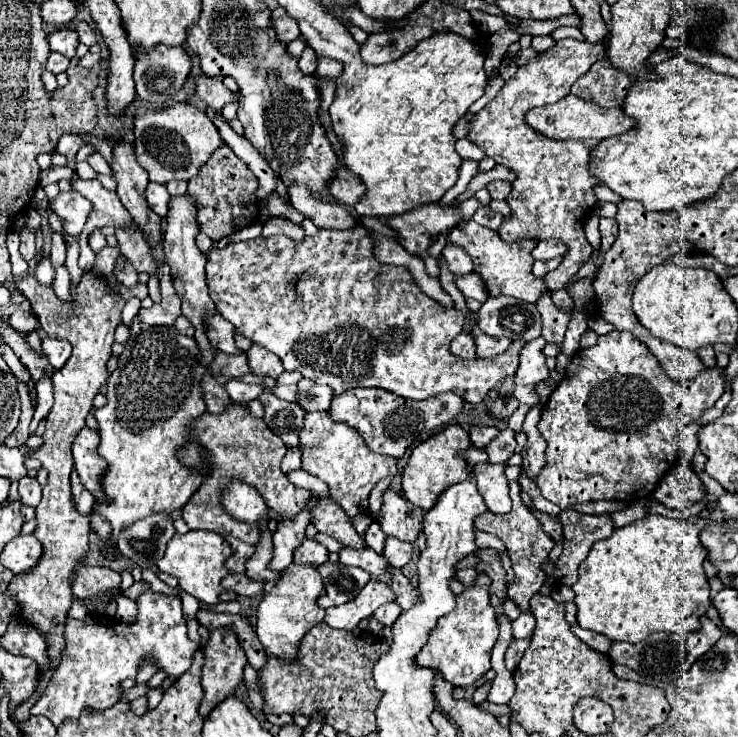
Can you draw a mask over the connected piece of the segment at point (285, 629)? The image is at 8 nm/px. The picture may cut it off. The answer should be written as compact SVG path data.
M291 564L279 582L263 594L263 600L257 608L257 636L263 644L267 656L275 656L287 662L293 662L299 652L299 644L303 634L307 634L315 624L323 620L323 608L317 606L317 598L323 594L323 582L319 572L313 566L297 566Z

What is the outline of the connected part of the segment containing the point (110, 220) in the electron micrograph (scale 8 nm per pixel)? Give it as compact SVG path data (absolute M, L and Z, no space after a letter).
M73 174L69 182L75 192L83 194L93 204L87 224L85 224L85 230L83 230L85 234L91 234L95 228L103 228L103 226L115 226L115 228L133 226L133 228L137 228L131 222L123 204L119 202L119 196L115 192L103 188L99 180L83 180L77 174Z

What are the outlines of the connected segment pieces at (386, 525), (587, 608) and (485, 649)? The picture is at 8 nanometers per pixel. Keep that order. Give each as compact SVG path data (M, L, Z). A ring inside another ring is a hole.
M393 490L385 492L379 526L387 536L395 536L403 542L415 542L423 526L423 510L415 508L405 496Z
M649 514L629 526L615 528L613 534L605 540L593 544L589 556L579 566L579 578L573 584L577 620L581 628L599 632L609 640L621 642L641 642L653 632L695 632L699 630L699 618L707 612L709 606L709 584L703 572L703 560L707 550L699 542L699 534L705 522L665 518Z
M487 574L477 576L477 584L473 588L463 590L457 596L457 608L439 618L437 628L431 632L431 638L427 640L427 646L419 652L419 666L427 666L433 670L439 670L443 674L443 680L467 688L475 684L477 678L481 678L491 668L491 650L499 636L499 626L495 622L495 612L489 604L489 586L491 580Z

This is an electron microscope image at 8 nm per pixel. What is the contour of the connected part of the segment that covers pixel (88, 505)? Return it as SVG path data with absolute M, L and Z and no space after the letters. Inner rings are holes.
M75 470L71 474L71 488L73 488L73 498L75 498L75 504L77 504L77 510L81 514L89 514L93 510L93 506L95 506L95 498L93 498L93 494L89 494L85 490L85 486L81 484Z

